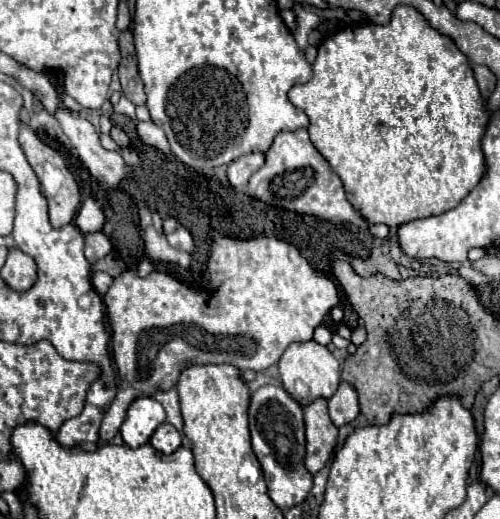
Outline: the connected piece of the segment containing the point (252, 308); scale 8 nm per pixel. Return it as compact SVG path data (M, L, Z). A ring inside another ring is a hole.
M211 231L209 233L211 237L211 253L209 253L209 261L207 261L207 271L205 271L205 289L195 289L195 287L189 287L185 285L183 281L171 277L169 273L163 273L163 271L151 271L147 277L139 277L137 275L137 265L123 271L121 275L115 277L111 289L103 295L103 303L105 303L105 309L107 309L107 317L109 317L109 325L111 325L111 347L113 347L113 359L117 363L117 371L119 371L119 391L111 403L111 407L107 409L105 413L105 419L101 423L101 429L99 429L99 445L103 443L109 443L117 433L119 433L119 427L121 427L121 421L123 421L123 415L131 403L131 399L137 399L139 395L153 395L157 389L171 389L175 387L177 383L177 377L179 373L183 371L183 367L187 365L193 365L193 363L233 363L235 367L239 367L241 371L245 369L253 369L253 371L263 371L267 369L269 365L277 363L279 357L283 355L283 351L293 343L293 341L309 341L313 337L313 329L325 319L325 315L331 311L333 305L337 305L339 297L337 297L337 287L331 279L323 277L323 275L317 275L313 271L313 267L307 263L307 259L299 253L297 247L293 247L291 243L287 241L279 241L279 239L273 239L273 237L251 237L251 239L233 239L233 237L227 237L227 235L221 235L217 231Z

